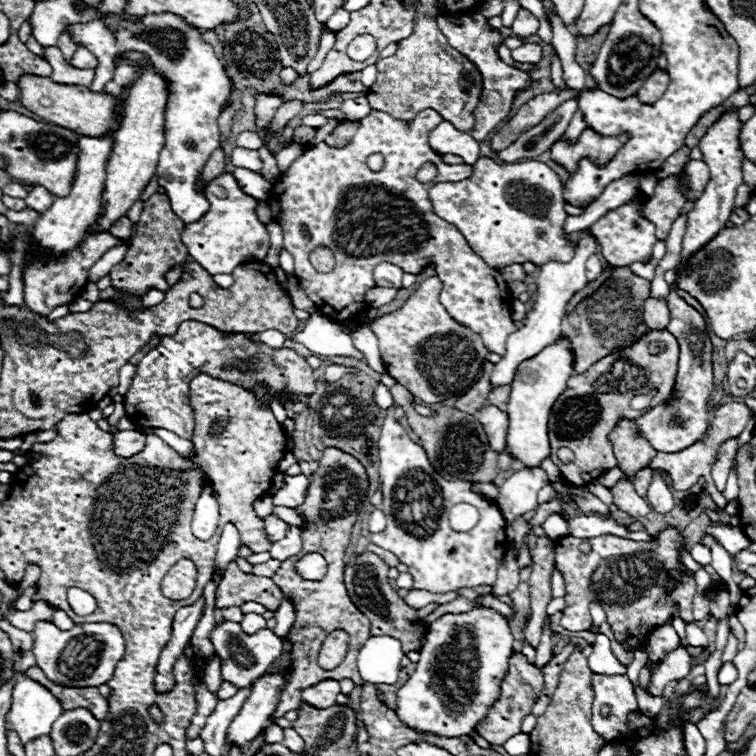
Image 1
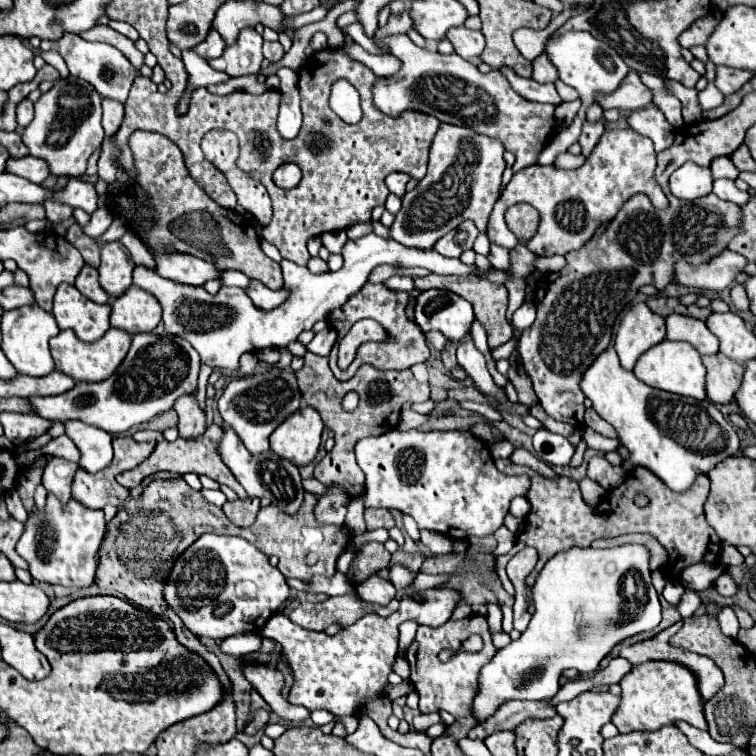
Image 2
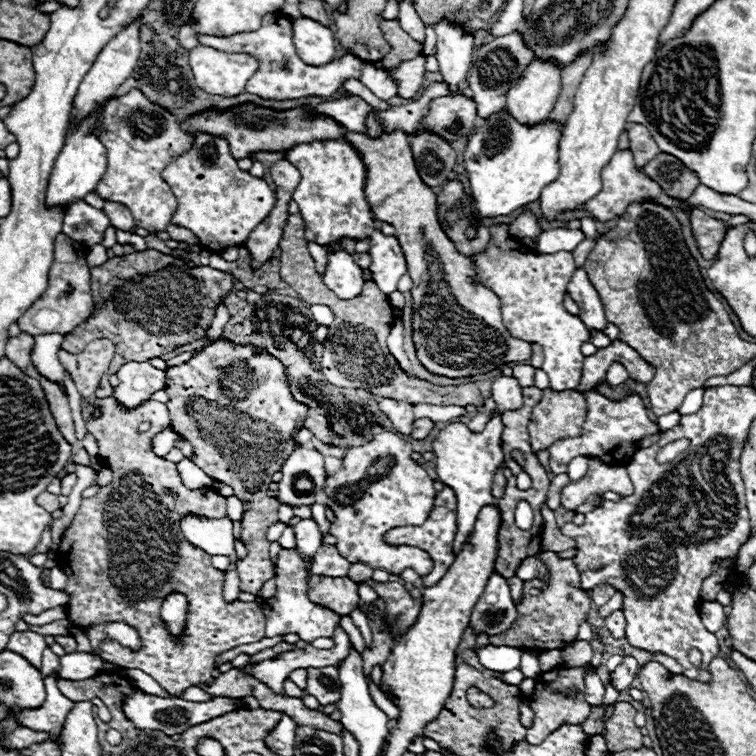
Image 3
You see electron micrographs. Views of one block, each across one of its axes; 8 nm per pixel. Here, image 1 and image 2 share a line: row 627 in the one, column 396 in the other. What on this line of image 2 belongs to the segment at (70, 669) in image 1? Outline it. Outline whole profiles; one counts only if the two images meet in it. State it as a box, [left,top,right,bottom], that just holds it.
[374,34,556,172]

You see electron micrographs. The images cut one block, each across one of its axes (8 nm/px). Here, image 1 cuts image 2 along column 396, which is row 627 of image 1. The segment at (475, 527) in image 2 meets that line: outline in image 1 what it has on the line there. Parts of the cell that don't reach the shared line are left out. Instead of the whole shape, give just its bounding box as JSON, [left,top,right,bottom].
[396,608,514,738]

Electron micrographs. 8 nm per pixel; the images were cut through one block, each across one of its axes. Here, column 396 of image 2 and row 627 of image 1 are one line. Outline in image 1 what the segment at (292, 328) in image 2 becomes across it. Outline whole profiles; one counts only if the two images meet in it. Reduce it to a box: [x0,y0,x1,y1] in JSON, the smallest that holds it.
[240,614,266,634]

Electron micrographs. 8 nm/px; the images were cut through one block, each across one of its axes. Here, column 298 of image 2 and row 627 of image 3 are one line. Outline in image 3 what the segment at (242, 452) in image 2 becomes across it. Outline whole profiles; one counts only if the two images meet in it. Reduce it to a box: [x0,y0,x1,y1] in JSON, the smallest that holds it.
[470,572,518,636]

